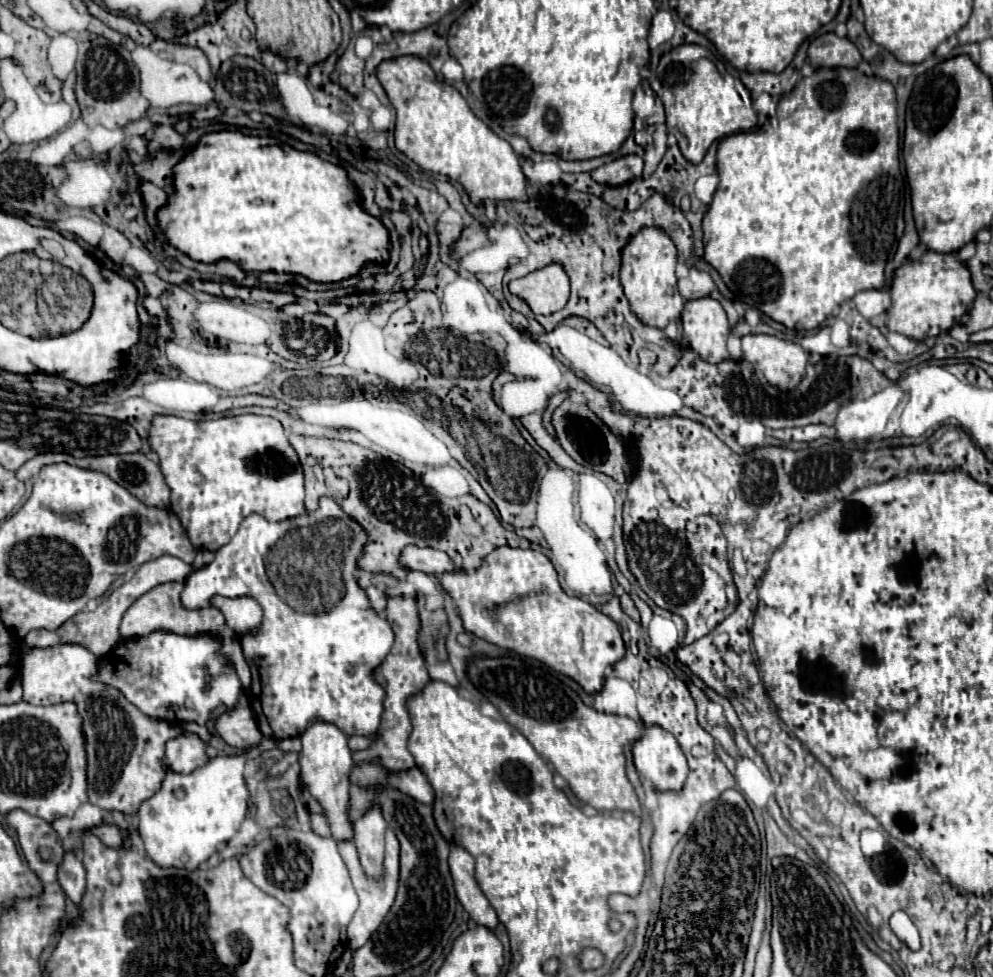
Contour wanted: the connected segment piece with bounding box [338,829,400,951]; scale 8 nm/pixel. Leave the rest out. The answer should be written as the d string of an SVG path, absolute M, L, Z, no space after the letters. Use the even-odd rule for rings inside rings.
M392 829L386 831L386 853L384 853L384 865L382 865L382 875L380 877L370 877L364 873L362 865L358 865L358 851L356 851L356 845L352 839L346 839L346 841L338 841L338 851L344 859L344 863L348 865L350 869L350 877L352 877L352 883L354 883L354 889L359 897L359 907L354 915L354 919L350 921L348 925L348 945L352 951L356 951L358 947L362 947L370 935L378 929L378 925L382 923L382 919L386 917L388 909L392 907L394 903L394 897L396 897L396 889L398 889L398 873L400 873L400 863L398 863L398 857L400 857L400 843L394 835Z

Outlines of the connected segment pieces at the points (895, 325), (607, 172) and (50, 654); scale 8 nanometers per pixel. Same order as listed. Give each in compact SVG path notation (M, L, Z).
M926 251L918 261L906 261L892 281L892 307L886 319L890 331L902 333L914 341L926 341L950 331L954 323L968 313L976 291L972 287L970 271L956 259L954 253Z
M626 155L626 157L612 161L612 163L598 167L590 175L596 183L620 187L620 185L626 185L626 183L638 179L642 175L642 165L644 165L644 161L638 155Z
M58 643L58 645L46 647L46 649L32 649L32 651L22 659L22 673L24 673L24 677L22 677L22 689L24 689L24 701L30 703L30 705L58 705L58 703L66 703L66 701L76 703L78 715L82 717L82 733L84 733L86 759L88 759L88 769L86 769L86 771L88 771L88 801L90 801L92 805L100 807L100 809L106 809L106 811L120 811L120 813L124 813L124 815L134 815L134 813L138 811L138 807L142 805L142 801L150 799L150 797L160 789L162 779L164 779L164 775L162 775L162 763L160 763L160 759L164 757L164 743L166 743L168 739L174 739L176 735L180 735L182 729L180 729L178 725L174 725L174 723L148 717L148 715L142 713L136 705L132 705L118 689L114 689L114 687L110 687L110 685L106 685L106 683L94 681L94 675L98 673L98 661L100 661L100 659L98 659L90 649L86 649L86 647L75 643Z

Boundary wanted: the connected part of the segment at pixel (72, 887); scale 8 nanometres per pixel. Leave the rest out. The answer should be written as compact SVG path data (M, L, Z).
M66 851L62 863L58 865L58 883L74 903L80 903L86 887L86 871L72 851Z

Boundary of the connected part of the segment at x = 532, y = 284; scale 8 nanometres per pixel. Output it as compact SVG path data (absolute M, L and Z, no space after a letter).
M552 263L528 277L510 281L508 289L522 297L534 313L550 315L560 311L570 297L570 282L561 265Z

